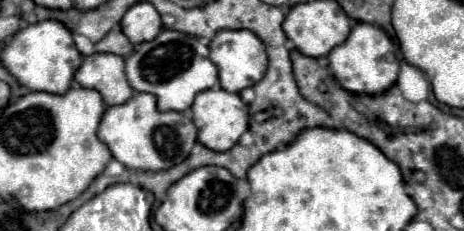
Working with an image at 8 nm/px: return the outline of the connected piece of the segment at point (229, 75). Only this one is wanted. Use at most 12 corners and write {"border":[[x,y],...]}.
{"border":[[218,31],[210,59],[232,93],[258,83],[268,63],[252,31]]}

